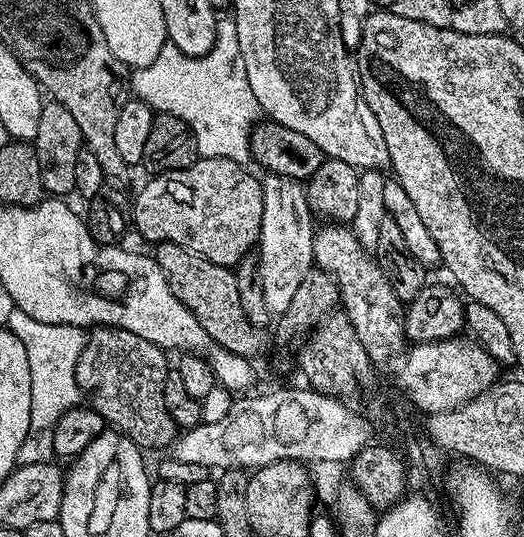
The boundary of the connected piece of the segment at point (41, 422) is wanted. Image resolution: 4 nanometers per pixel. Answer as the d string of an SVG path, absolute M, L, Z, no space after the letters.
M26 319L24 325L26 331L22 335L22 344L24 353L28 353L28 370L32 373L32 421L28 421L28 433L18 450L18 463L28 467L48 463L55 458L56 425L68 409L79 406L76 365L80 353L86 348L87 336L83 328L72 325L48 325L35 319Z

